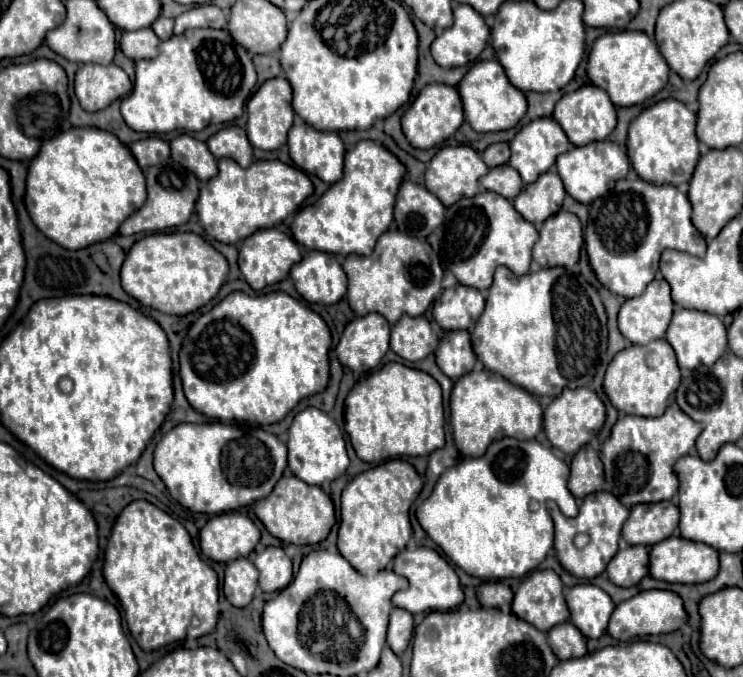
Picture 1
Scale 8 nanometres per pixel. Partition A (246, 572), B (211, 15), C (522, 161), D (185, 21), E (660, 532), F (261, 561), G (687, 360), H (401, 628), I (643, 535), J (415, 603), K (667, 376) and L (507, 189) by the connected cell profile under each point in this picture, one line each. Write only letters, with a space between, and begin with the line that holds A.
A
B D
C
E I
F
G
H
J
K
L

